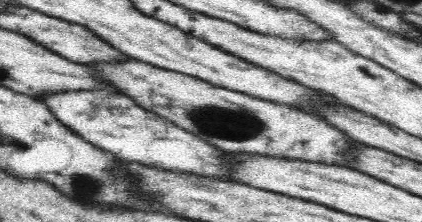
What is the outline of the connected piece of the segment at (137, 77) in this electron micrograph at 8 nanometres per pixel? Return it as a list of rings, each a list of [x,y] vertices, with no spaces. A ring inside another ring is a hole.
[[[133,59],[125,64],[102,64],[91,68],[101,80],[121,88],[123,95],[133,98],[143,109],[167,117],[178,127],[228,154],[265,155],[287,161],[308,161],[347,168],[352,168],[355,161],[355,149],[359,143],[315,112],[261,101],[241,92],[209,85],[195,77],[145,65]]]

